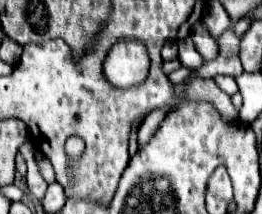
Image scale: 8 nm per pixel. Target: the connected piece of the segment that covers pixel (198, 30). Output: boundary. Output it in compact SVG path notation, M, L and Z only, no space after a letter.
M200 21L200 23L194 25L192 31L194 31L192 41L194 41L196 49L200 51L200 55L202 55L206 61L214 59L214 57L218 55L218 45L216 45L216 41L212 39L212 35L208 35L208 27L204 27L204 23Z

